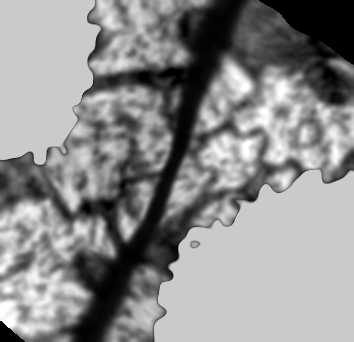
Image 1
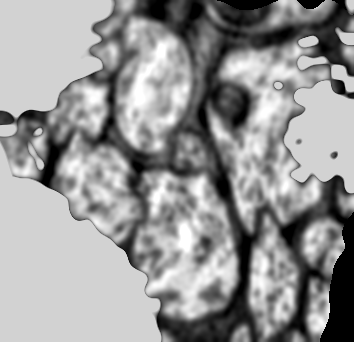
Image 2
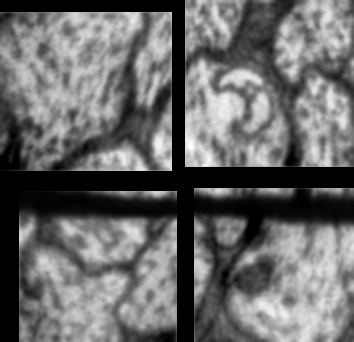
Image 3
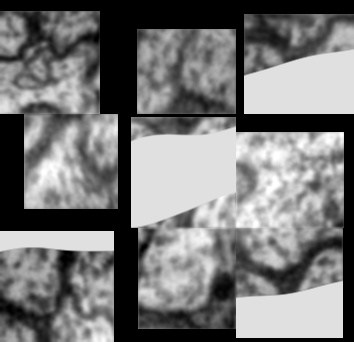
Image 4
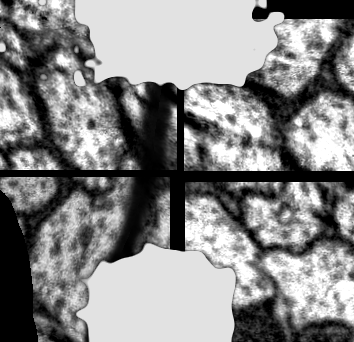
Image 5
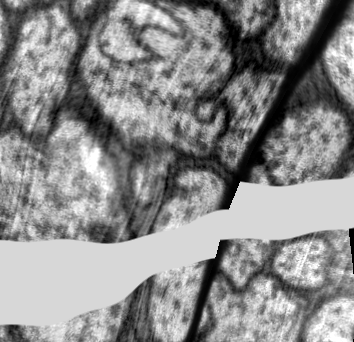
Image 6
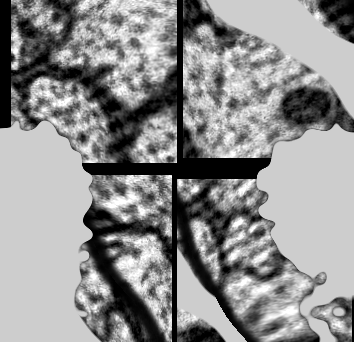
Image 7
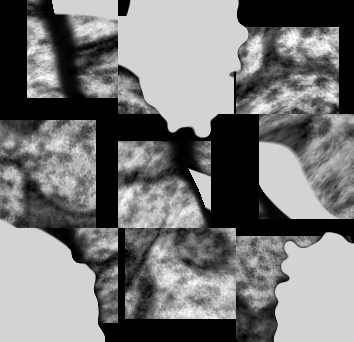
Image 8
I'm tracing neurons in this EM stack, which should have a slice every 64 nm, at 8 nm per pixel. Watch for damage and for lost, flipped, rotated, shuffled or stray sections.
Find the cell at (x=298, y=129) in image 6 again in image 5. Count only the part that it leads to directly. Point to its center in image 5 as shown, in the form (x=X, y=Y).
(x=324, y=139)

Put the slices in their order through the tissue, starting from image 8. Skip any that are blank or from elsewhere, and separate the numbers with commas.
8, 4, 1, 2, 7, 5, 3, 6

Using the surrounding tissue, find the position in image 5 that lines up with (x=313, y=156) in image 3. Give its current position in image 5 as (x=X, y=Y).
(x=104, y=133)

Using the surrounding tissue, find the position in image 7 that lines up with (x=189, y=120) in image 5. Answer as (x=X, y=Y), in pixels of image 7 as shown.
(x=34, y=113)

